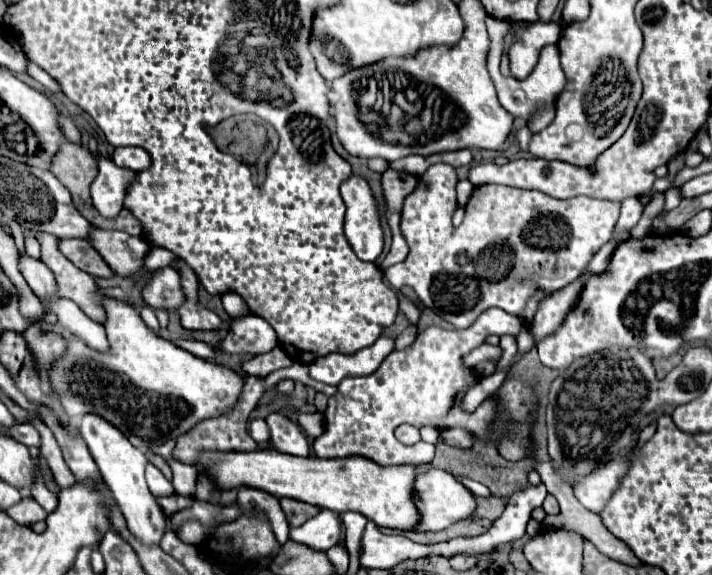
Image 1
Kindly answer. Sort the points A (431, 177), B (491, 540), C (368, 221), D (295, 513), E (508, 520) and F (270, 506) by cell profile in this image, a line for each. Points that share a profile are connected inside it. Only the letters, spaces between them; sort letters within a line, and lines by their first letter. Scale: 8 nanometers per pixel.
A
B E
C
D
F

